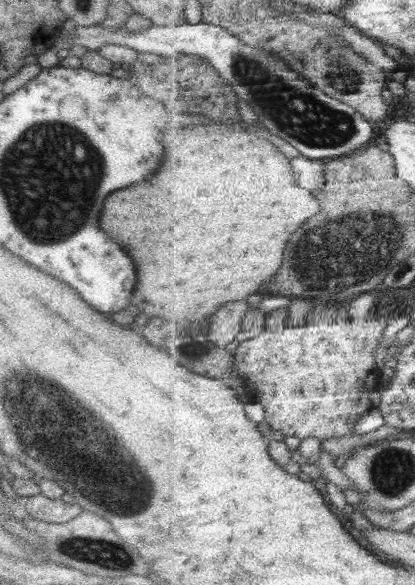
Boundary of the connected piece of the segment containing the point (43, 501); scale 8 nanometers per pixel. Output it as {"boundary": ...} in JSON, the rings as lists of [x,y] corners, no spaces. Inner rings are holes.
{"boundary":[[[41,494],[26,498],[23,503],[23,506],[33,518],[48,523],[64,523],[74,519],[84,511],[76,503],[68,504],[63,500],[54,501]]]}

